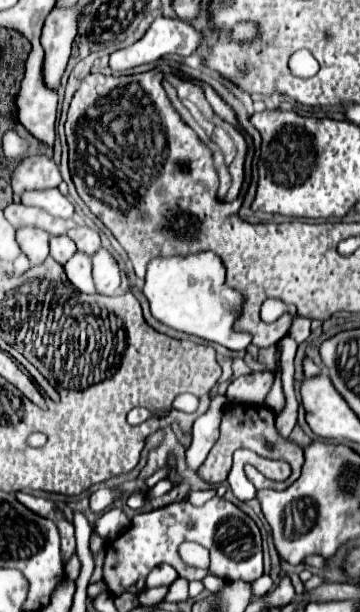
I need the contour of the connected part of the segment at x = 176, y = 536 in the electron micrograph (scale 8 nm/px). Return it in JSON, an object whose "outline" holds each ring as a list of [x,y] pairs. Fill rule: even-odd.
{"outline":[[[214,496],[204,506],[192,506],[188,500],[172,502],[164,508],[152,512],[140,512],[132,518],[130,528],[120,534],[114,542],[106,546],[104,556],[104,584],[112,596],[122,592],[140,594],[146,584],[146,576],[158,564],[170,564],[176,568],[178,576],[186,580],[202,580],[206,576],[226,578],[228,582],[242,578],[244,582],[254,582],[262,576],[262,538],[254,520],[244,514],[232,502]],[[182,542],[198,542],[210,550],[210,568],[200,570],[186,566],[178,556],[178,546]]]}

